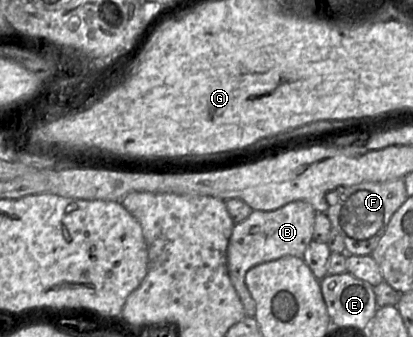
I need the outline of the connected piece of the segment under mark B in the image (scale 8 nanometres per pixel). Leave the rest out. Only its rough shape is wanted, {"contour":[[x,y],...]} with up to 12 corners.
{"contour":[[292,201],[252,210],[234,225],[228,273],[248,317],[245,276],[284,256],[303,258],[314,207]]}

